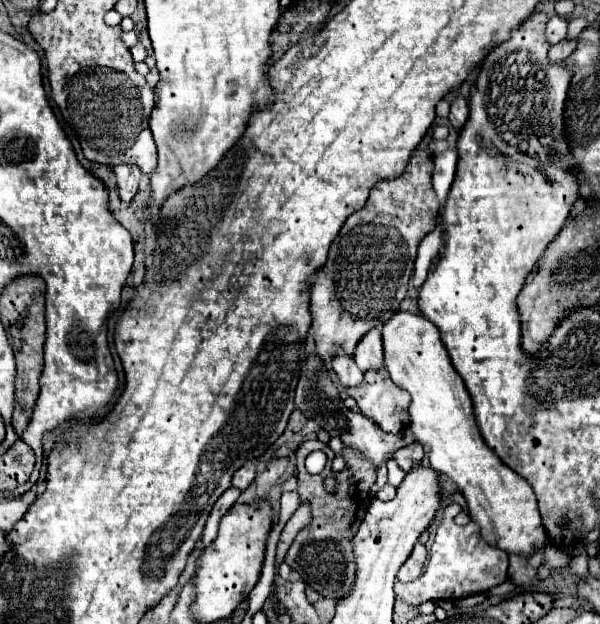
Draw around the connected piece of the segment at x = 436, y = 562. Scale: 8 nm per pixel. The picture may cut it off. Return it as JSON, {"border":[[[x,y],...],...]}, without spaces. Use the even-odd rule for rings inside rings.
{"border":[[[452,504],[446,508],[442,524],[436,532],[436,540],[430,548],[426,572],[414,582],[408,582],[408,584],[396,582],[396,594],[414,606],[428,600],[432,602],[460,600],[502,584],[506,576],[508,576],[508,554],[484,542],[480,538],[480,526],[476,522],[470,522],[470,528],[462,528],[454,524],[454,504]]]}

